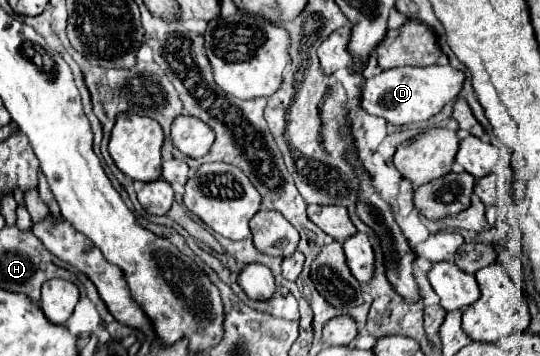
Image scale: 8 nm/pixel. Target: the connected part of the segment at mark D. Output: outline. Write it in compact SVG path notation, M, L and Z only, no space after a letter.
M428 65L428 67L394 67L382 71L364 81L362 109L370 115L382 117L392 125L420 123L436 115L446 103L450 103L464 83L464 73L452 65Z

